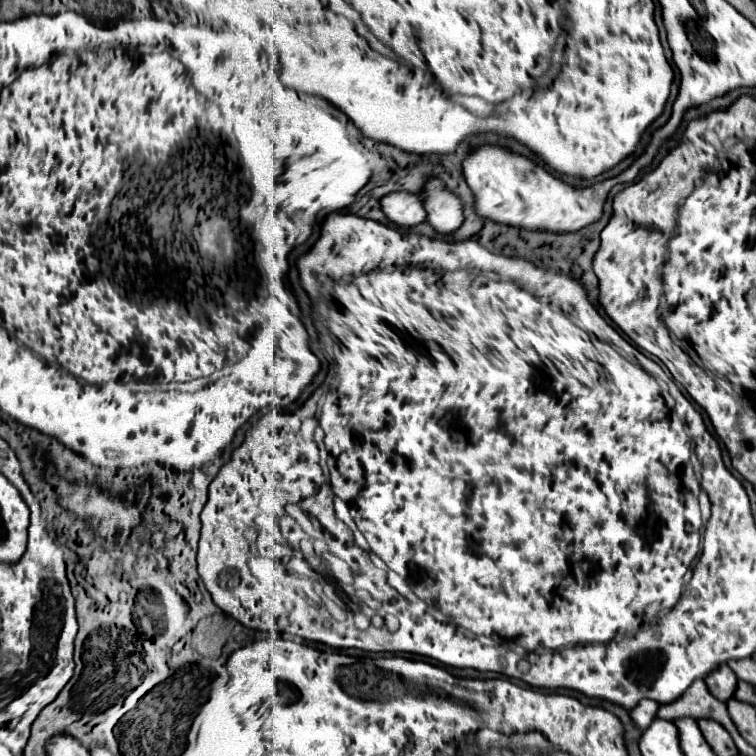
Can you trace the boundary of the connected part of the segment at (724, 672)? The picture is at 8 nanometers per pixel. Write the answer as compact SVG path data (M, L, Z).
M720 664L718 668L714 668L706 678L704 678L708 690L712 696L716 696L718 700L726 702L732 698L734 690L736 690L736 684L738 684L738 678L736 674L728 668L728 664Z

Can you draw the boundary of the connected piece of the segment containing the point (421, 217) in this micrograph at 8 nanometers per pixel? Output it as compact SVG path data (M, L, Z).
M390 192L380 198L382 212L396 224L416 226L426 220L426 210L422 208L422 200L418 194L410 192Z

